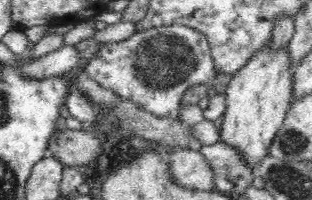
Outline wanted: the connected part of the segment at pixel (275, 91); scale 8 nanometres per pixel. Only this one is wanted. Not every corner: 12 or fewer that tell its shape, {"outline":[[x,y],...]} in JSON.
{"outline":[[270,42],[226,87],[219,141],[252,170],[293,101],[287,47]]}

